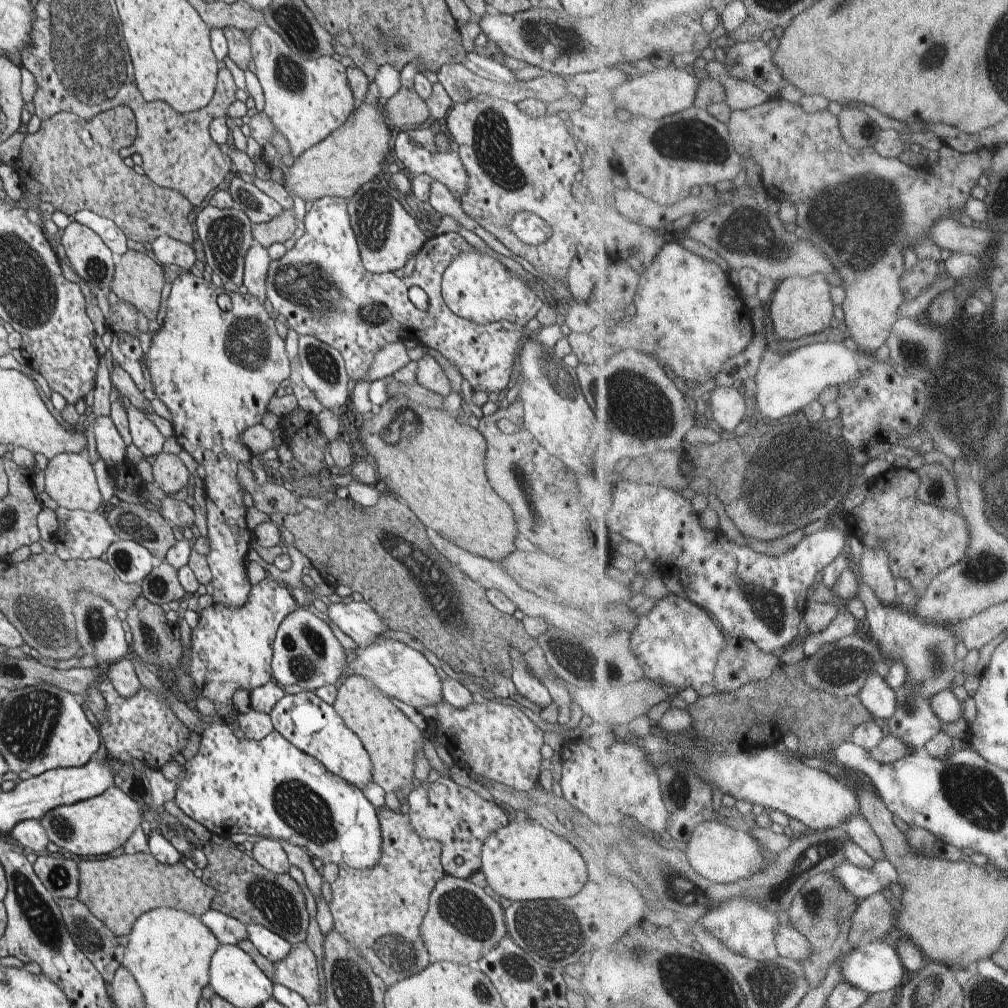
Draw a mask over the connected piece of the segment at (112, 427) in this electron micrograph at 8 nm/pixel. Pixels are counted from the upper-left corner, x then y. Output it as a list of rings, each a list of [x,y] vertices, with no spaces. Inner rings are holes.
[[[110,416],[95,418],[94,434],[97,454],[110,469],[112,466],[123,464],[127,460],[126,447],[122,436]]]

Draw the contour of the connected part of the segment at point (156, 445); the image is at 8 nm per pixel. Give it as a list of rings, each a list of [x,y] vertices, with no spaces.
[[[132,404],[126,409],[132,443],[144,454],[146,460],[153,459],[162,452],[162,446],[167,438],[160,433],[157,426],[142,410]]]

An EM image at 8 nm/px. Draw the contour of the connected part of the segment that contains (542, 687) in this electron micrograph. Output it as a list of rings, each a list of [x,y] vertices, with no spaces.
[[[512,646],[510,660],[512,660],[512,668],[510,670],[512,674],[510,677],[516,685],[518,694],[530,700],[532,704],[536,704],[540,710],[548,708],[552,701],[556,699],[551,696],[546,685],[540,682],[538,677],[534,676],[534,673],[526,666],[524,653]]]

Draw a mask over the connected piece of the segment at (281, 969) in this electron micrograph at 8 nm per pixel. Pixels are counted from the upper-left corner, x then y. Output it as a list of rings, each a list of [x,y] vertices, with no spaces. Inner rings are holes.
[[[293,946],[284,960],[273,964],[274,982],[298,992],[310,1005],[322,1002],[317,959],[309,948]]]

